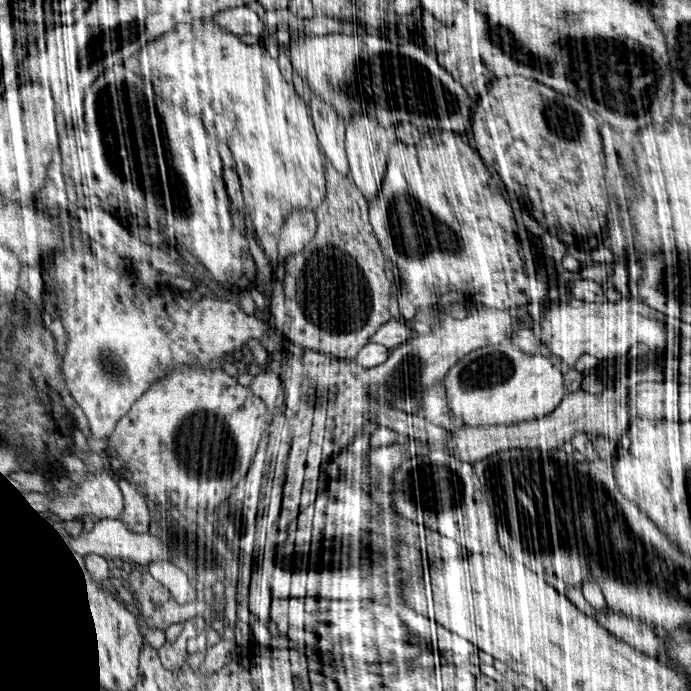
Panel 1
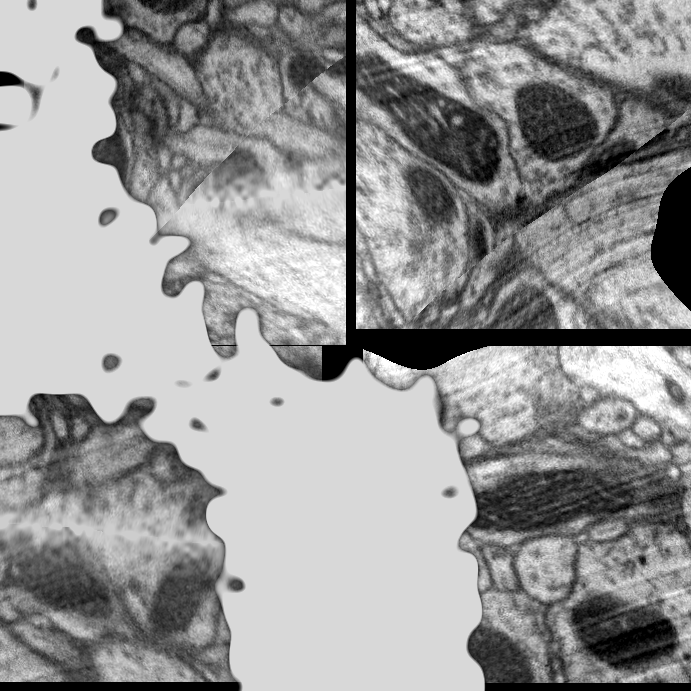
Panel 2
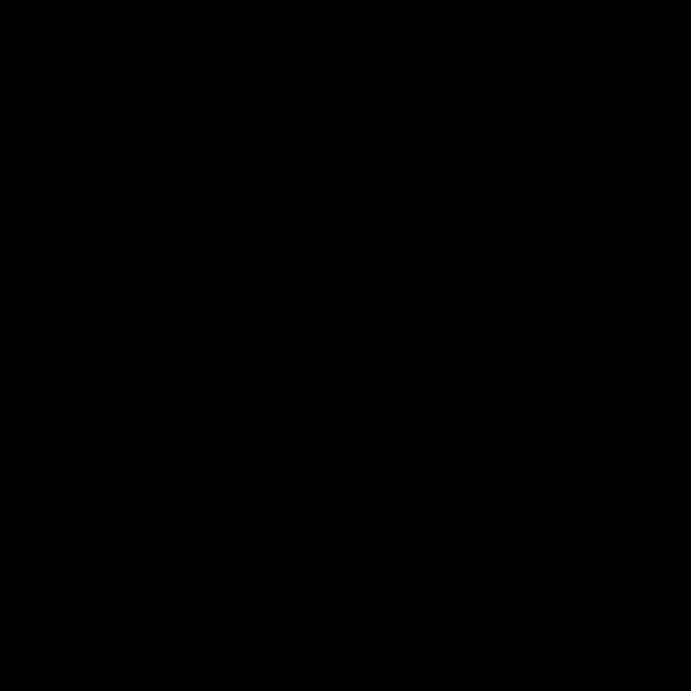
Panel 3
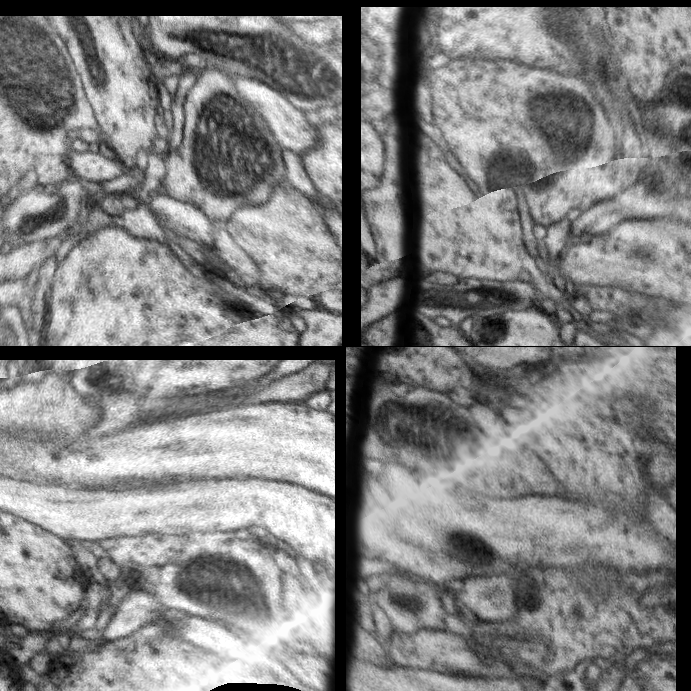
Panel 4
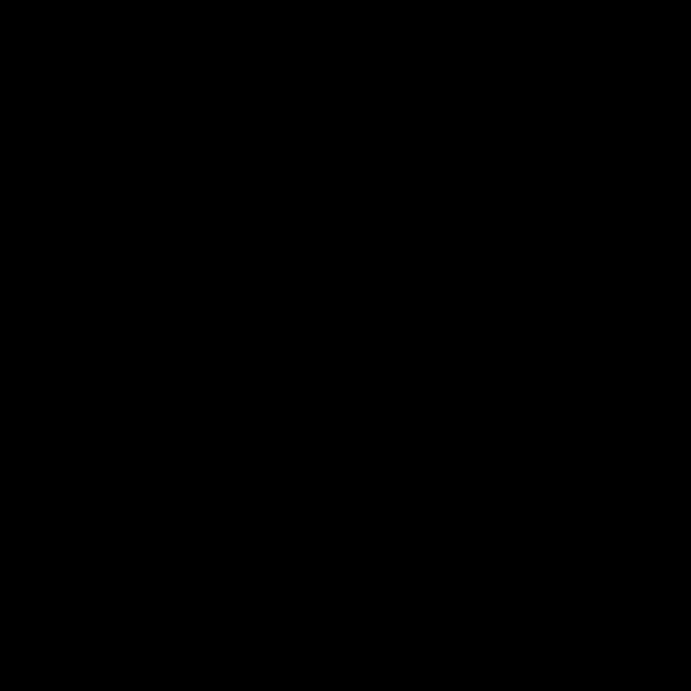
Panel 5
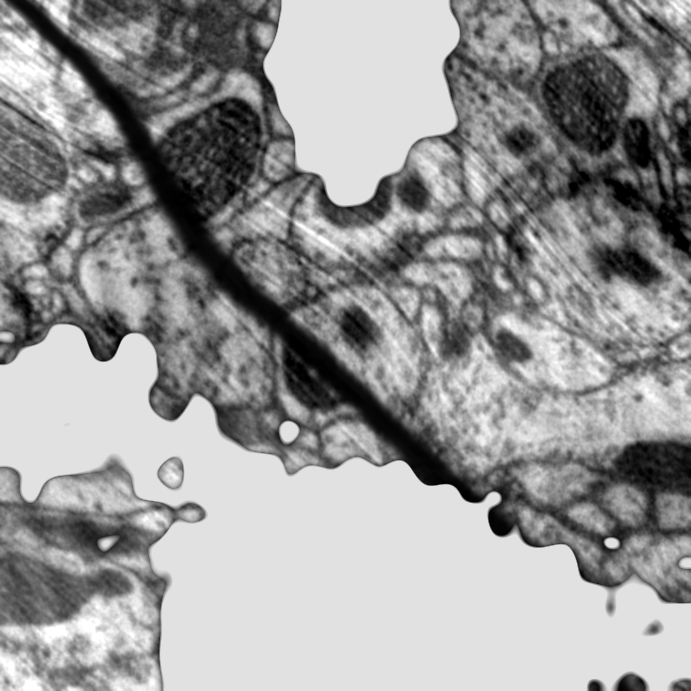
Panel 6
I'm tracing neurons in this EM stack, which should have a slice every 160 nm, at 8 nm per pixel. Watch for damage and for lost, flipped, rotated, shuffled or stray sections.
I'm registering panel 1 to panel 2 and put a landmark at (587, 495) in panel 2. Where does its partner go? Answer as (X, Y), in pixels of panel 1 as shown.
(382, 85)

